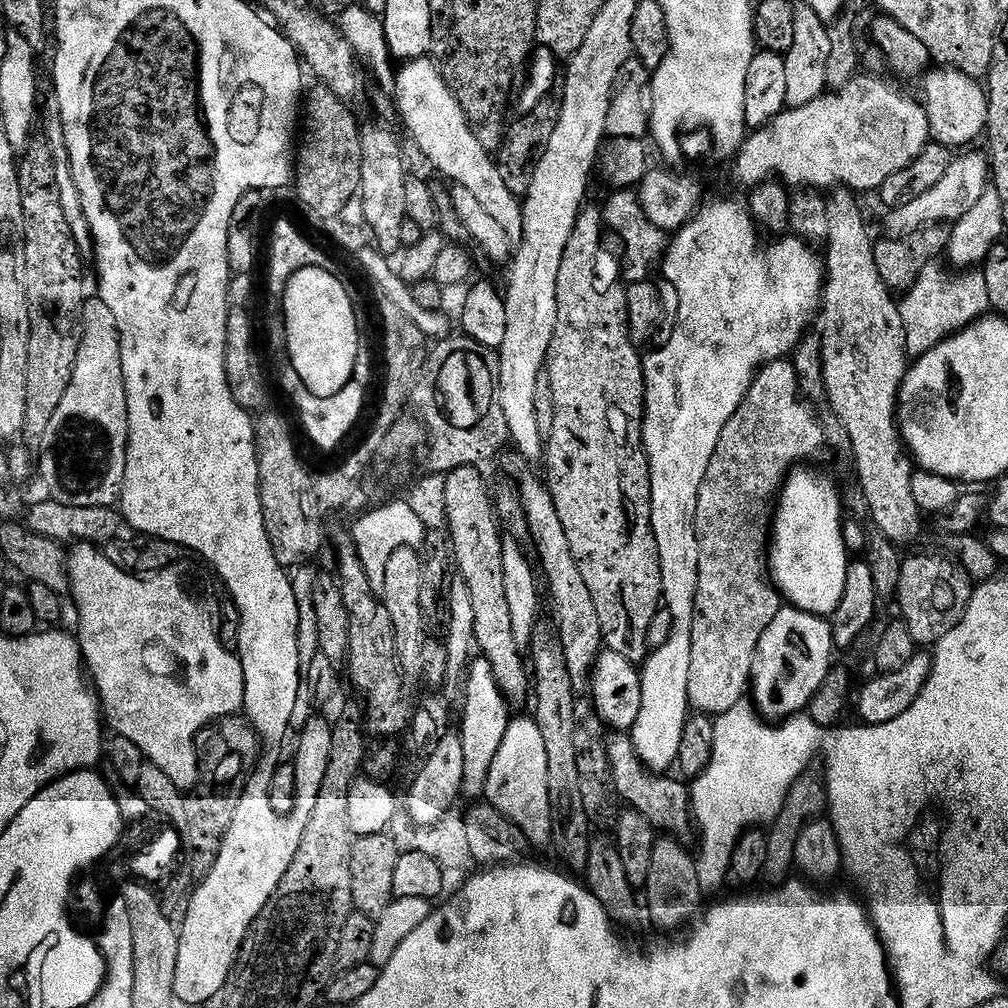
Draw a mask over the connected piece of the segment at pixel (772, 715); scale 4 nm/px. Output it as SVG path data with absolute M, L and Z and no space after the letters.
M781 607L780 612L774 614L770 626L766 626L766 630L758 642L758 650L754 654L750 696L753 696L751 699L754 701L754 707L761 717L776 722L789 715L788 704L808 706L814 696L818 694L819 688L834 665L832 651L834 651L832 625L825 617L803 612L800 608Z

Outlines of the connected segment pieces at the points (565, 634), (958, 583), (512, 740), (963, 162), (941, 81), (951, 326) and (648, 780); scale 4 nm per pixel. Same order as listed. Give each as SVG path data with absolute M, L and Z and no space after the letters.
M505 453L500 460L503 468L511 479L518 483L522 498L524 516L527 518L529 537L534 540L537 552L540 554L539 571L548 579L546 592L552 595L552 606L556 610L556 620L560 623L558 639L566 654L566 670L570 674L572 688L577 694L584 694L592 687L592 668L596 664L604 645L601 623L598 622L597 607L590 596L589 587L575 562L570 541L562 530L562 520L554 506L553 496L543 479L536 480L530 472L529 463L520 453Z
M916 552L913 556L903 557L901 581L898 582L895 599L900 602L899 615L906 622L906 626L910 626L910 634L914 634L914 642L918 646L928 646L924 644L935 646L942 638L946 638L946 634L950 634L950 630L954 630L958 622L962 622L966 614L966 606L972 597L974 591L972 577L964 569L963 564L949 556L939 556L936 552Z
M509 719L506 738L502 738L502 746L498 746L498 754L494 754L494 764L490 766L484 796L487 803L502 810L522 830L533 849L553 843L550 789L546 786L546 745L535 719Z
M981 151L982 153L967 152L960 154L965 154L965 156L957 155L953 159L950 170L946 170L946 174L942 174L938 186L934 186L931 190L926 190L926 194L914 198L914 202L906 202L906 206L893 208L887 213L888 228L892 231L889 233L893 237L899 238L925 226L960 220L962 214L966 214L966 210L970 210L970 206L974 206L974 202L978 202L978 198L990 184L990 160L983 151Z
M936 66L924 73L922 83L924 85L920 88L918 100L928 119L928 131L935 143L960 150L968 146L963 144L985 135L988 127L988 93L977 77L968 76L955 66Z
M936 262L928 264L915 280L914 286L899 301L899 317L906 334L907 351L912 358L928 353L947 336L963 331L991 311L990 294L987 293L983 271L964 270L954 273L954 276L938 265Z
M612 734L612 737L607 737L606 745L617 797L627 807L646 814L646 818L650 818L650 822L657 830L676 838L684 838L688 827L691 829L694 824L690 807L689 785L680 778L664 780L668 778L661 778L651 768L647 768L642 762L642 758L638 758L638 750L634 750L631 735Z

